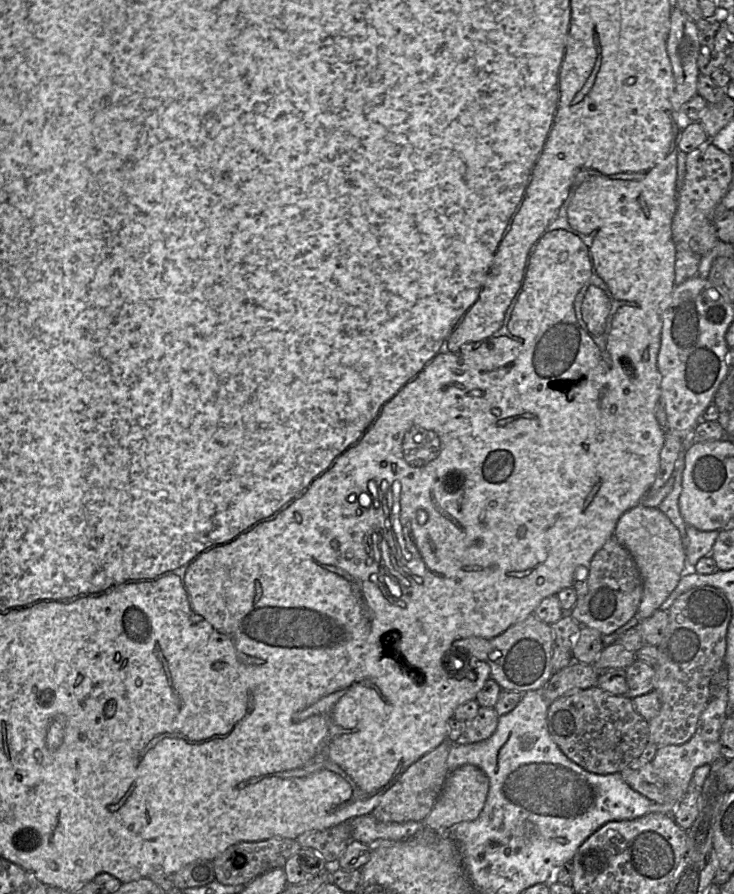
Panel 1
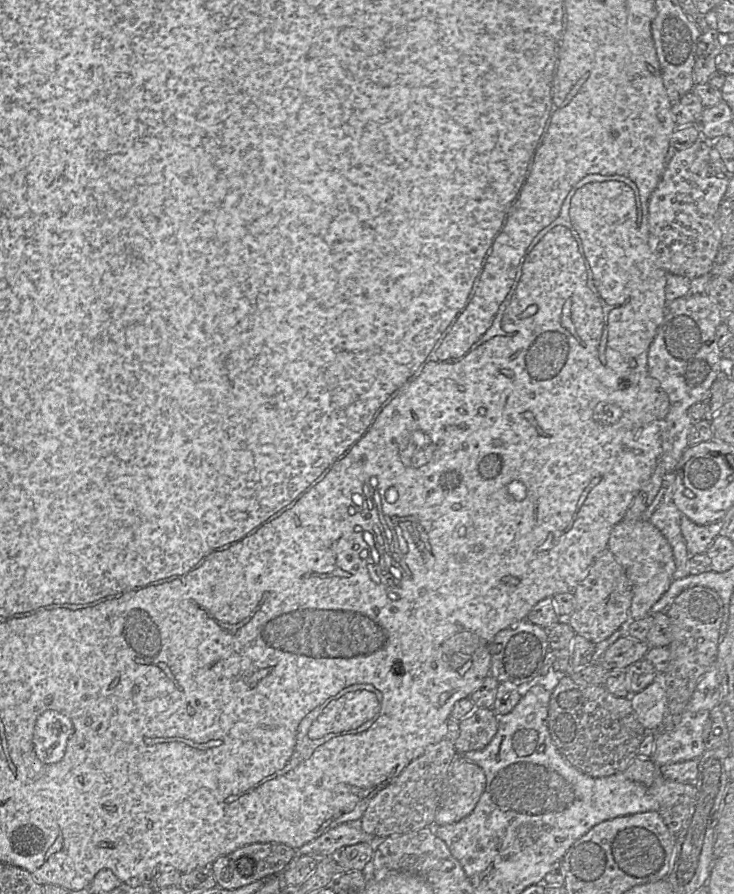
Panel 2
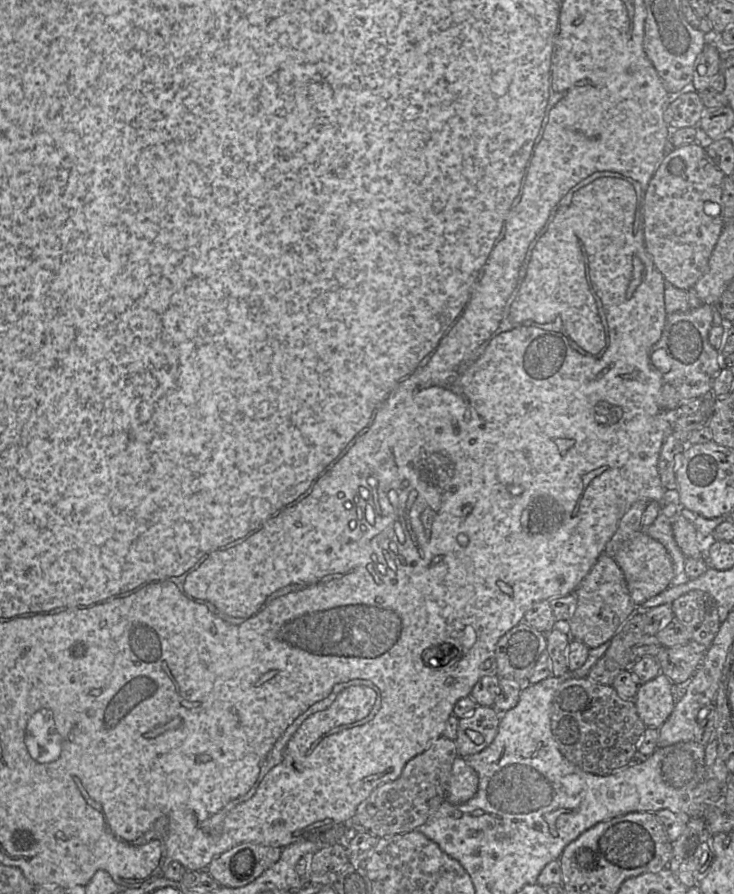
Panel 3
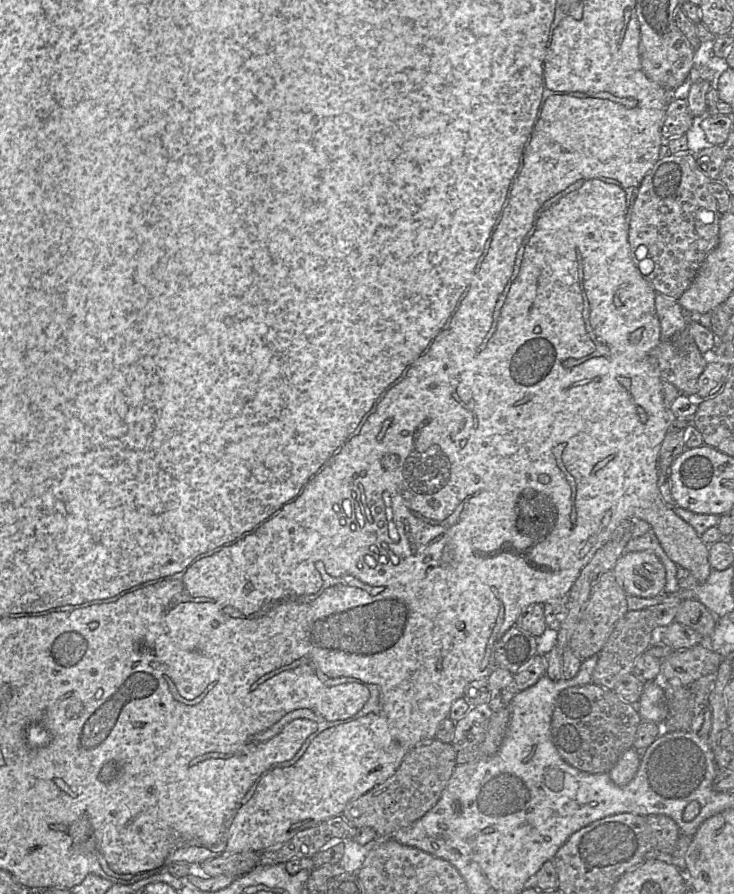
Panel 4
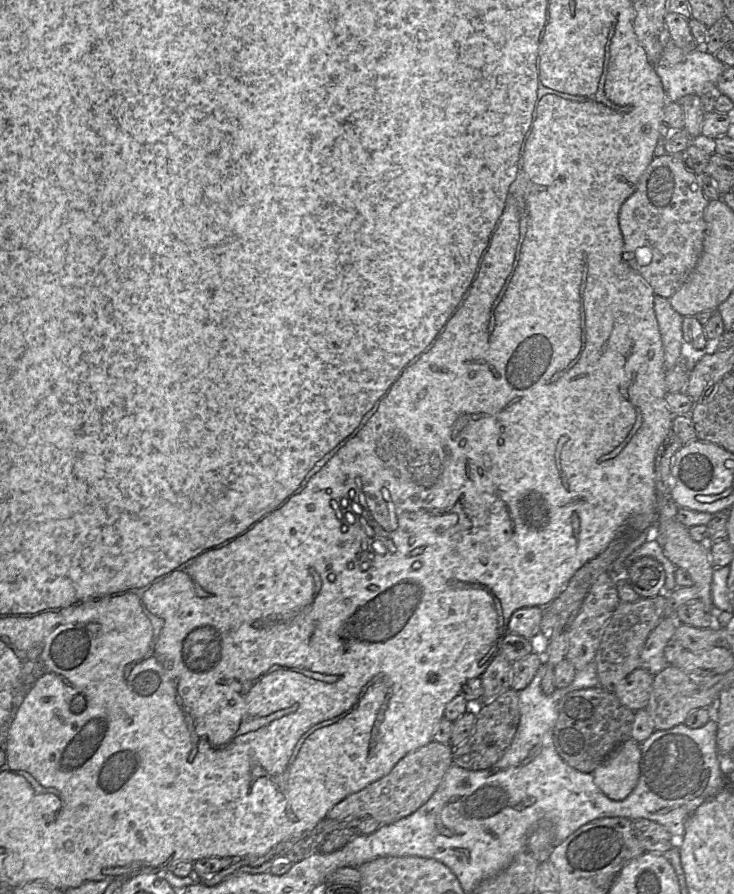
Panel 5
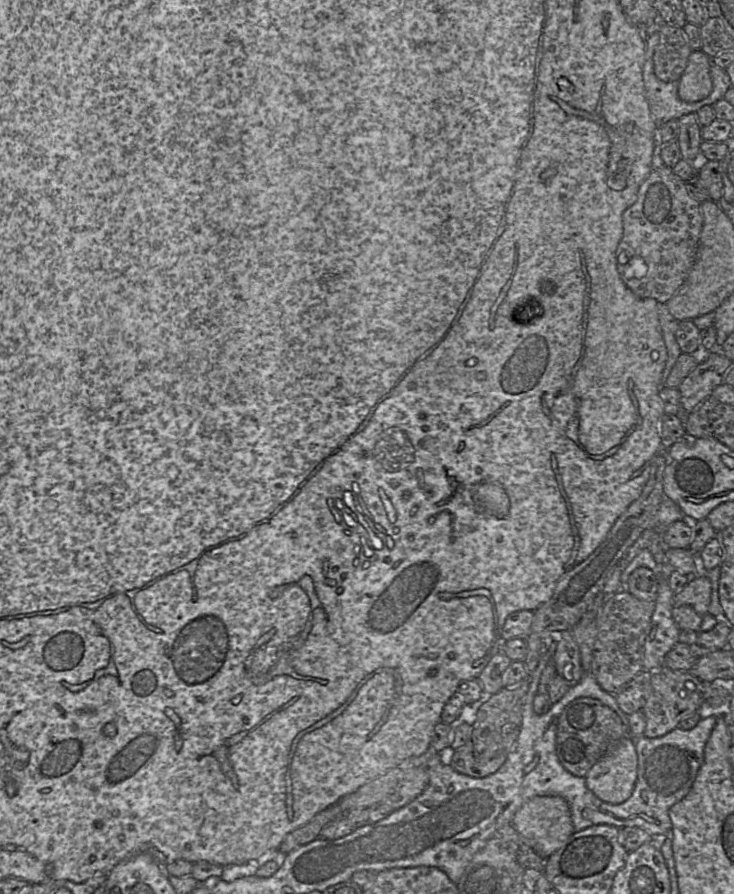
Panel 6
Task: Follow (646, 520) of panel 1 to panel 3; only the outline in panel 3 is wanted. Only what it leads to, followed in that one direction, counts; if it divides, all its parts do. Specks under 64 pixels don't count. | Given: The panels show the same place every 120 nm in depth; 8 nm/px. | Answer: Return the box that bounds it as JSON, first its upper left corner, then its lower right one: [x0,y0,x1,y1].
[613,531,673,607]

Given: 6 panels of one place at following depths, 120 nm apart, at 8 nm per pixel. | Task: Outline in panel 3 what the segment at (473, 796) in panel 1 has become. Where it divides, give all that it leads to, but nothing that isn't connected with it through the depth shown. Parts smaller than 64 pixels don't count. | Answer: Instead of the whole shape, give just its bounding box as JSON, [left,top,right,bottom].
[446,756,477,805]

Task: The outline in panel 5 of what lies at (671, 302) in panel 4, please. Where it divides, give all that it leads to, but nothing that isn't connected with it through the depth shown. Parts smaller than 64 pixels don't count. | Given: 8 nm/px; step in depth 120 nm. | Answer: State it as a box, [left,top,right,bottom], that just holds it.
[654,295,684,372]

